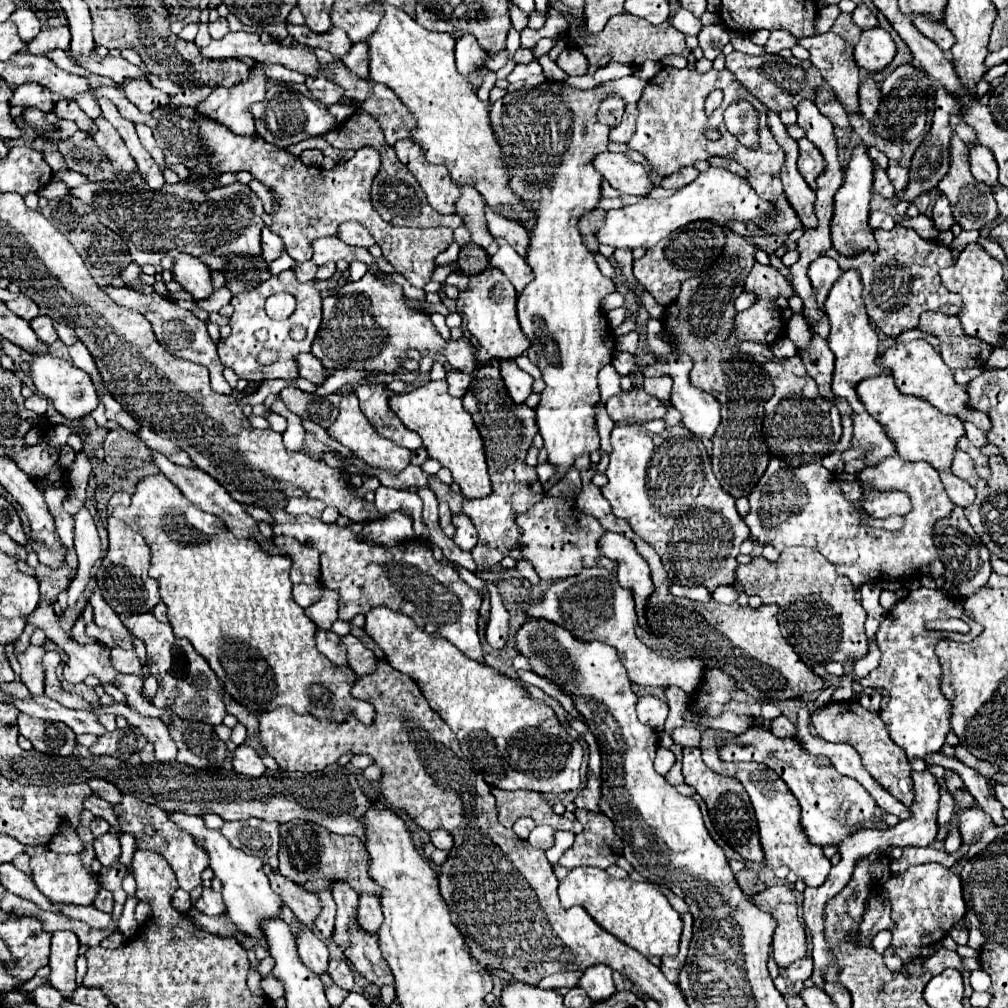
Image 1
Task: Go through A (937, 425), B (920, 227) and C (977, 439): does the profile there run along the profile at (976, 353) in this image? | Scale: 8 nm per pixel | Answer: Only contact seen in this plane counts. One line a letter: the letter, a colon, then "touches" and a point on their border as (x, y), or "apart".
A: apart
B: apart
C: apart

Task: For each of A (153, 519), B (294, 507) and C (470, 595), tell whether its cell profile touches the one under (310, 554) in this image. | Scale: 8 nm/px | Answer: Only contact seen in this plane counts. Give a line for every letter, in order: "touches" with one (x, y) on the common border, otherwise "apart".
A: touches (290, 567)
B: apart
C: touches (307, 546)

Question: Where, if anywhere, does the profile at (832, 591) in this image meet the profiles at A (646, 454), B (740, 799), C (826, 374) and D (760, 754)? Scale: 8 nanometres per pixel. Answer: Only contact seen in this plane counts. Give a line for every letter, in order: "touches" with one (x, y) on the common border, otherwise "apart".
A: touches (736, 575)
B: apart
C: apart
D: apart

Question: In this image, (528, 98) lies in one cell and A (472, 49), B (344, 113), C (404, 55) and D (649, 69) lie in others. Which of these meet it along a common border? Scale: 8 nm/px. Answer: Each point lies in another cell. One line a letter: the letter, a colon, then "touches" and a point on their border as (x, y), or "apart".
A: apart
B: apart
C: touches (509, 170)
D: touches (639, 77)

